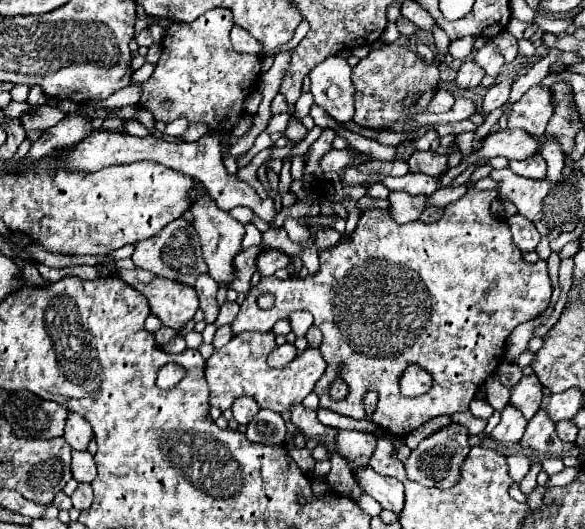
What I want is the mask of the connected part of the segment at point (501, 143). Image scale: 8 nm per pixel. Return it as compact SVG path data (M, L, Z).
M505 129L489 133L481 147L473 153L475 159L491 159L491 157L507 157L507 159L527 159L537 151L539 141L527 135L521 129Z

